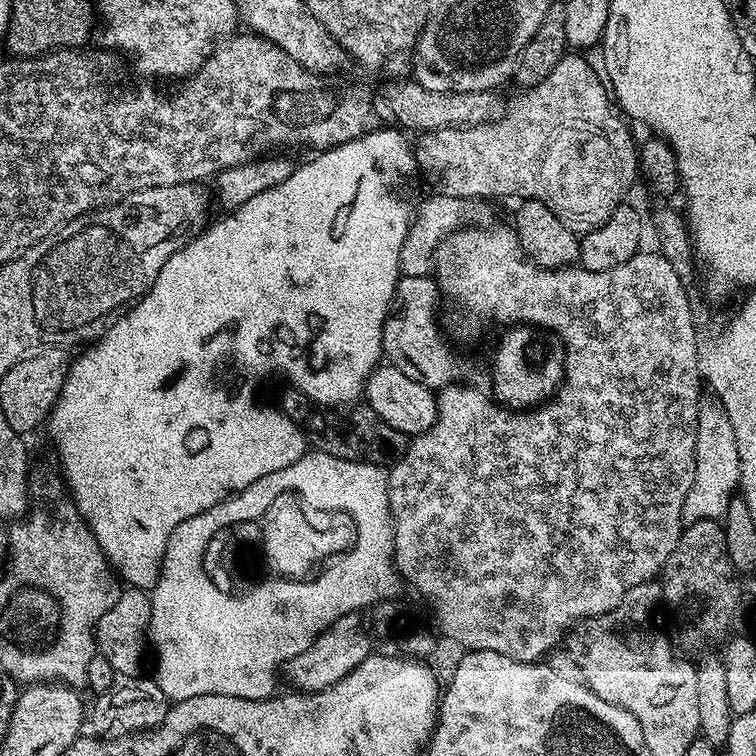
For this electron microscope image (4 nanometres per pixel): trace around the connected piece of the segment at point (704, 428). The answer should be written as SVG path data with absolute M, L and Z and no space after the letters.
M709 401L701 403L698 422L695 424L695 472L683 503L682 522L685 525L702 520L723 519L740 482L740 463L734 428L724 408L717 401Z

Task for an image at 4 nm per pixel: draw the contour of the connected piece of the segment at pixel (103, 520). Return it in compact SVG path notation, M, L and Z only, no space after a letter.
M395 127L379 128L365 132L363 136L345 144L323 149L301 168L300 165L293 167L286 182L270 190L262 190L262 194L254 194L250 202L240 208L231 209L224 214L228 216L222 217L217 224L209 223L203 232L193 236L167 260L148 293L124 316L115 320L99 340L89 343L77 360L75 357L71 361L60 397L56 399L52 414L46 421L46 429L48 428L48 436L56 447L56 456L60 459L59 471L72 501L90 526L94 538L98 538L105 558L125 585L145 590L155 588L166 546L170 542L170 534L174 534L178 525L186 522L186 518L194 518L194 514L202 514L218 502L235 496L246 486L258 482L258 478L274 474L274 470L286 470L286 466L298 462L298 458L302 458L304 453L309 451L306 432L295 424L291 415L285 420L280 420L276 415L269 416L266 421L258 414L232 416L238 412L238 406L230 402L230 398L218 387L217 377L221 375L223 359L235 355L254 358L257 352L263 350L267 356L283 359L286 369L294 374L297 384L300 384L300 389L322 390L323 403L325 400L332 408L338 407L339 404L355 405L355 400L365 395L368 376L384 356L382 330L392 308L392 301L396 299L396 283L402 275L402 242L406 242L406 234L418 211L417 205L412 205L416 200L416 180L418 181L413 145L410 140L408 144L409 137Z

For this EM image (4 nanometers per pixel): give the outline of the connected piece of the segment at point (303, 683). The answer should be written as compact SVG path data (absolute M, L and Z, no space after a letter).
M359 615L343 616L334 621L302 654L290 658L284 665L282 672L293 689L298 692L321 692L346 678L358 667L366 657L373 655L373 637L366 627L365 621Z

